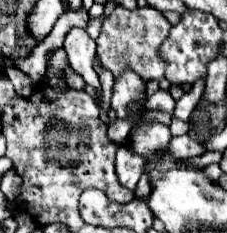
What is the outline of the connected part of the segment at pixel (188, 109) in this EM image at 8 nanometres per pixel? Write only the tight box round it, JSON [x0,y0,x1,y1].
[174,81,204,121]

